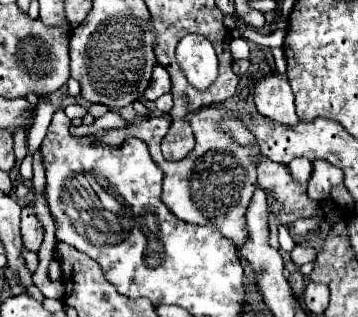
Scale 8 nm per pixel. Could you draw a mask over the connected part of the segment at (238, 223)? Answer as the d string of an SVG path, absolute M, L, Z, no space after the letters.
M203 107L189 115L189 125L195 133L195 149L183 157L181 161L165 161L161 155L161 139L167 135L169 121L167 117L149 117L149 119L135 119L127 127L109 129L103 135L97 137L99 145L119 147L127 137L137 137L147 143L153 161L159 169L163 169L163 193L161 201L165 207L177 215L177 219L183 219L187 223L195 225L207 225L211 223L225 239L231 239L235 247L241 247L247 241L247 229L245 229L245 211L251 201L253 189L257 187L257 175L255 165L251 161L253 151L251 147L239 147L231 141L231 137L217 129L219 115L223 111L215 107Z

